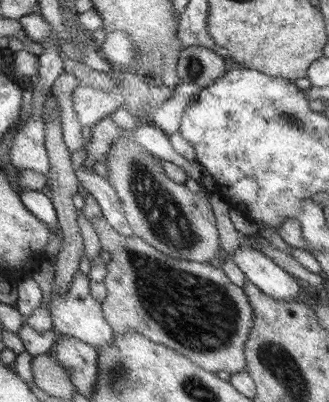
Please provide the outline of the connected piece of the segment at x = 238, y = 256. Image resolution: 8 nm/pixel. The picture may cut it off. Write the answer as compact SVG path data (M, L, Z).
M240 247L234 253L234 264L262 293L276 300L296 301L301 289L305 288L299 280L256 249Z

